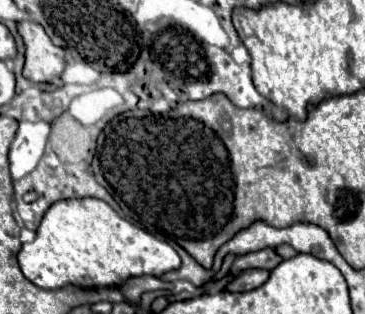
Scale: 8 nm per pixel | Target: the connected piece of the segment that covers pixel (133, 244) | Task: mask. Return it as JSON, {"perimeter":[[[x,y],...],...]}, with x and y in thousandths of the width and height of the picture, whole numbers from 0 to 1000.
{"perimeter":[[[271,631],[151,643],[118,688],[90,771],[47,809],[63,879],[107,917],[145,924],[184,904],[216,917],[332,917],[364,879],[441,879],[496,847],[490,809],[447,764],[332,694]]]}

